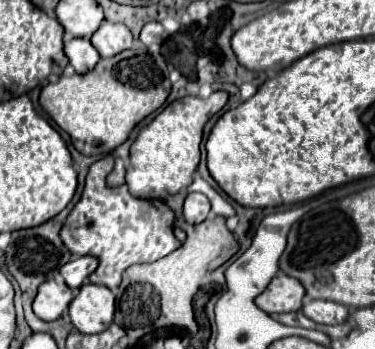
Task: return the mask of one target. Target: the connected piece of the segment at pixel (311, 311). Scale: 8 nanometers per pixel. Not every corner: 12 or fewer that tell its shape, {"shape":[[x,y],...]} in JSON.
{"shape":[[308,301],[302,313],[324,325],[344,323],[348,309],[332,301]]}

